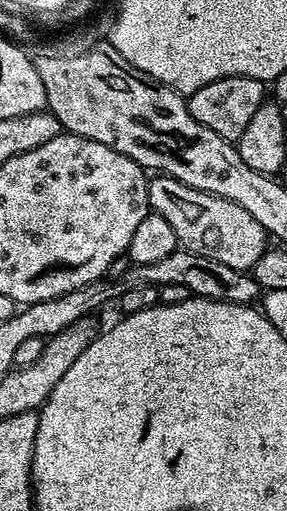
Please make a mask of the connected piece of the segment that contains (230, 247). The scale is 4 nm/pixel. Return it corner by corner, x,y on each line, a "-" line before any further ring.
149,177
148,205
151,213
164,217
170,223
170,228
174,228
176,241
183,249
208,257
218,264
226,264
234,270
251,271
258,256
264,254
270,242
270,236
262,224
258,224
258,220
254,220
246,208
234,204
234,200
190,188
177,178

